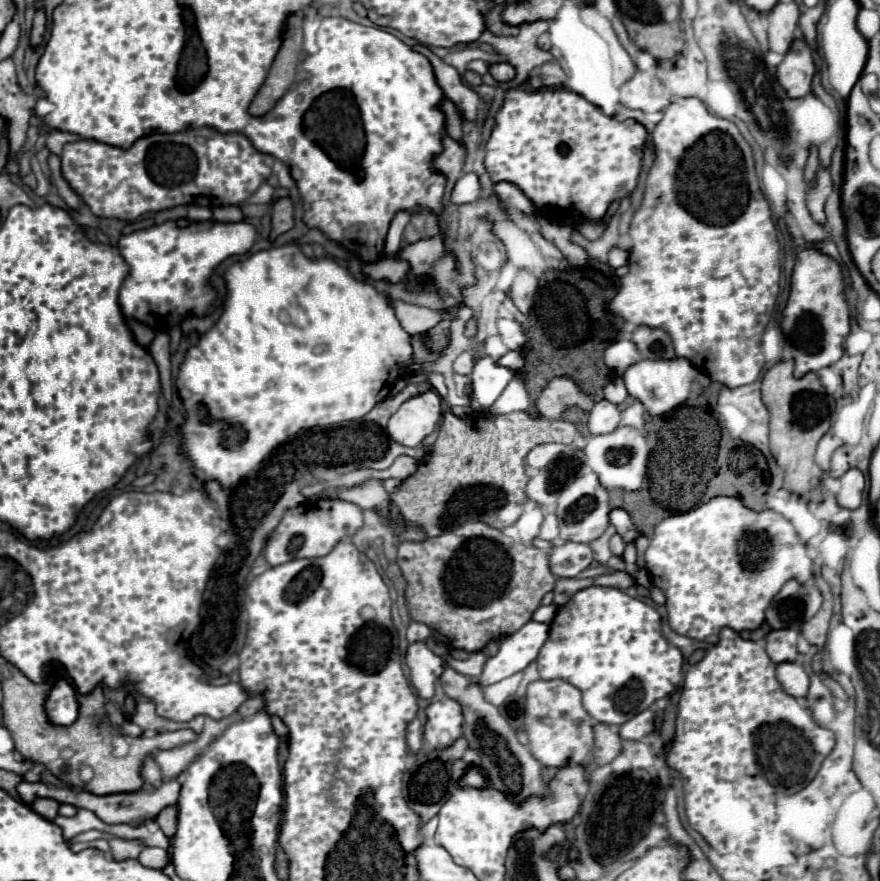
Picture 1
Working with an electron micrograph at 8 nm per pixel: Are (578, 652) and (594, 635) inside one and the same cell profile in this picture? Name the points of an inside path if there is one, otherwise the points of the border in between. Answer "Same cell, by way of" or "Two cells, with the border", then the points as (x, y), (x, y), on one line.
Same cell, by way of (588, 645)

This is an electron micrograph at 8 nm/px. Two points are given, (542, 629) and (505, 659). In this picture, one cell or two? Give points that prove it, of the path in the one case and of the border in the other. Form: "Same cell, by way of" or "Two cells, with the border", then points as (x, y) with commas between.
Same cell, by way of (512, 648)

